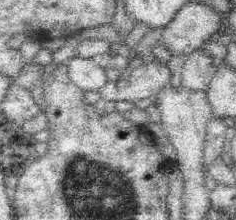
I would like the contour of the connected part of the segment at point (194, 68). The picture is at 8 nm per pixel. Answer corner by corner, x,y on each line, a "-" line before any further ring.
196,51
186,57
182,69
182,87
190,91
206,91
210,81
216,77
216,67
208,51

